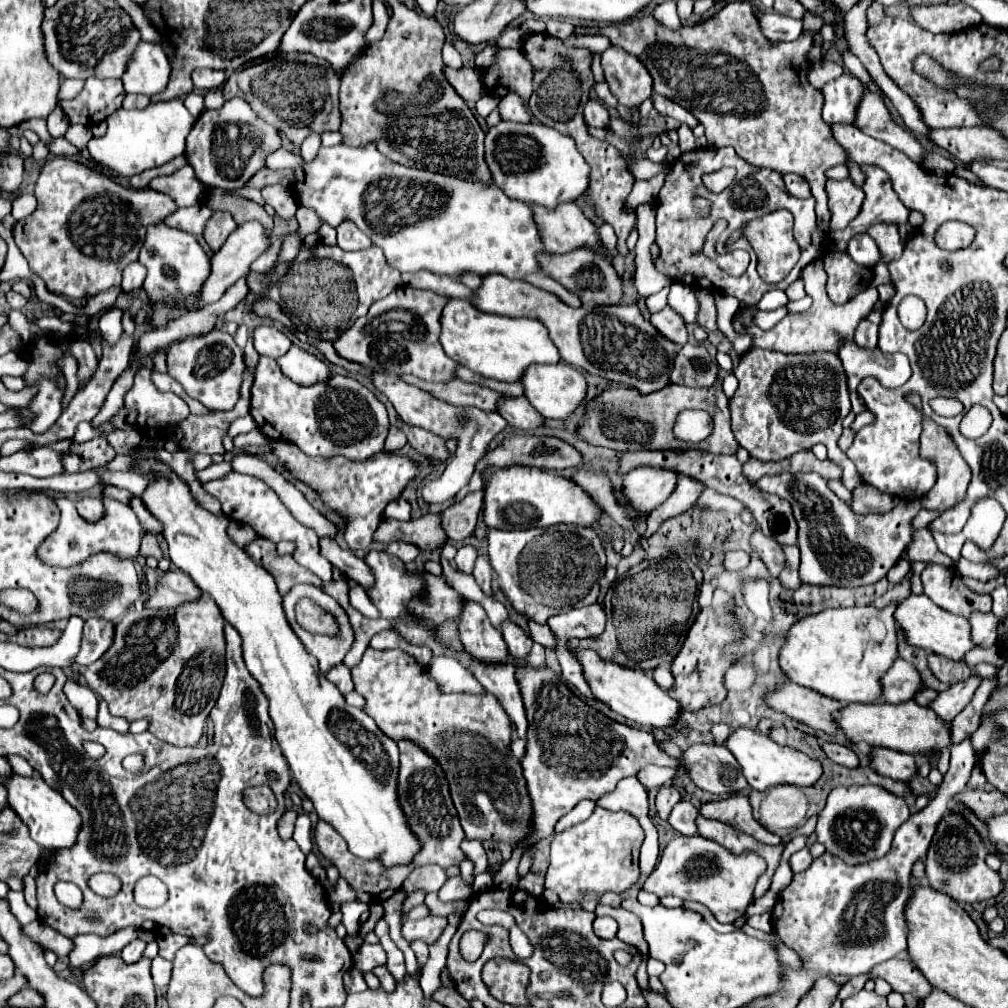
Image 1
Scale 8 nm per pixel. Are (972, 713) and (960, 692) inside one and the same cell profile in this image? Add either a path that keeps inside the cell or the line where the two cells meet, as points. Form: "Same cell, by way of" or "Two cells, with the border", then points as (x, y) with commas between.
Two cells, with the border (950, 722), (971, 702), (983, 676)

